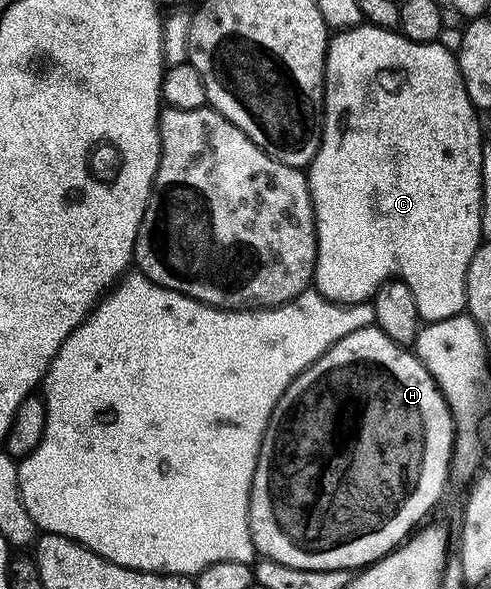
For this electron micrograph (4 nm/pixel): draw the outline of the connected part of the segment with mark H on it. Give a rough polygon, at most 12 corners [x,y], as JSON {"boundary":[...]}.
{"boundary":[[343,336],[283,392],[262,559],[353,572],[426,521],[453,413],[412,349]]}

